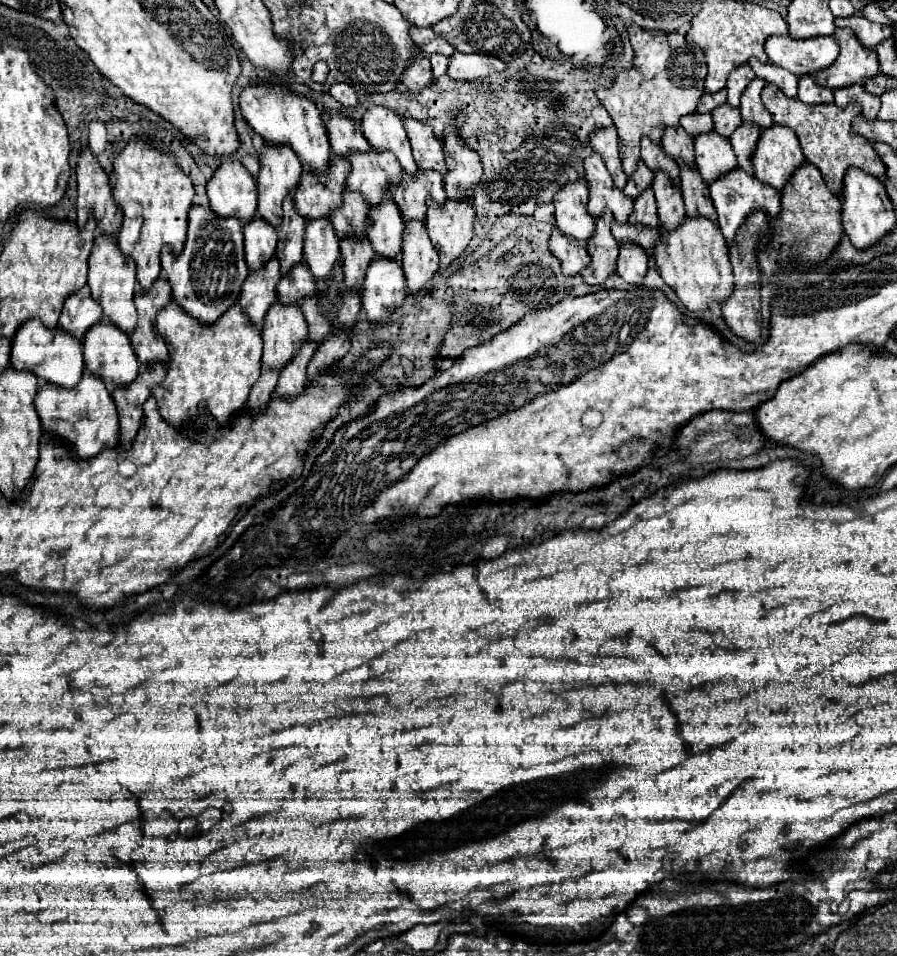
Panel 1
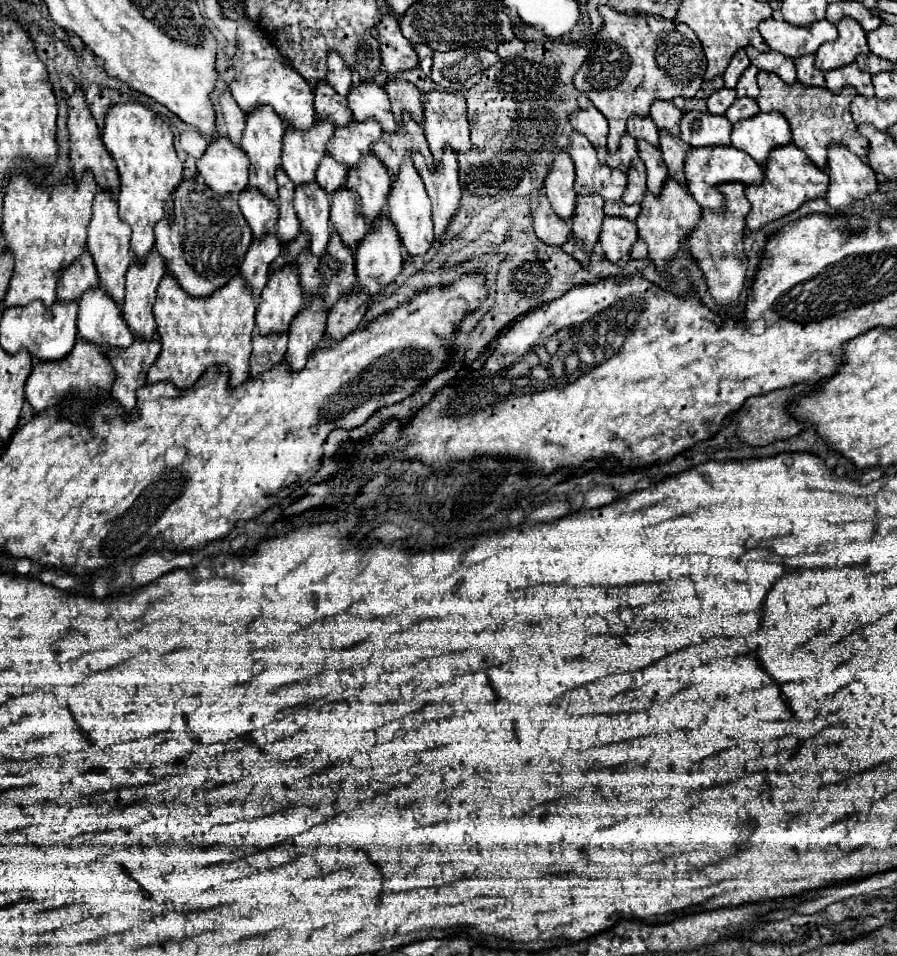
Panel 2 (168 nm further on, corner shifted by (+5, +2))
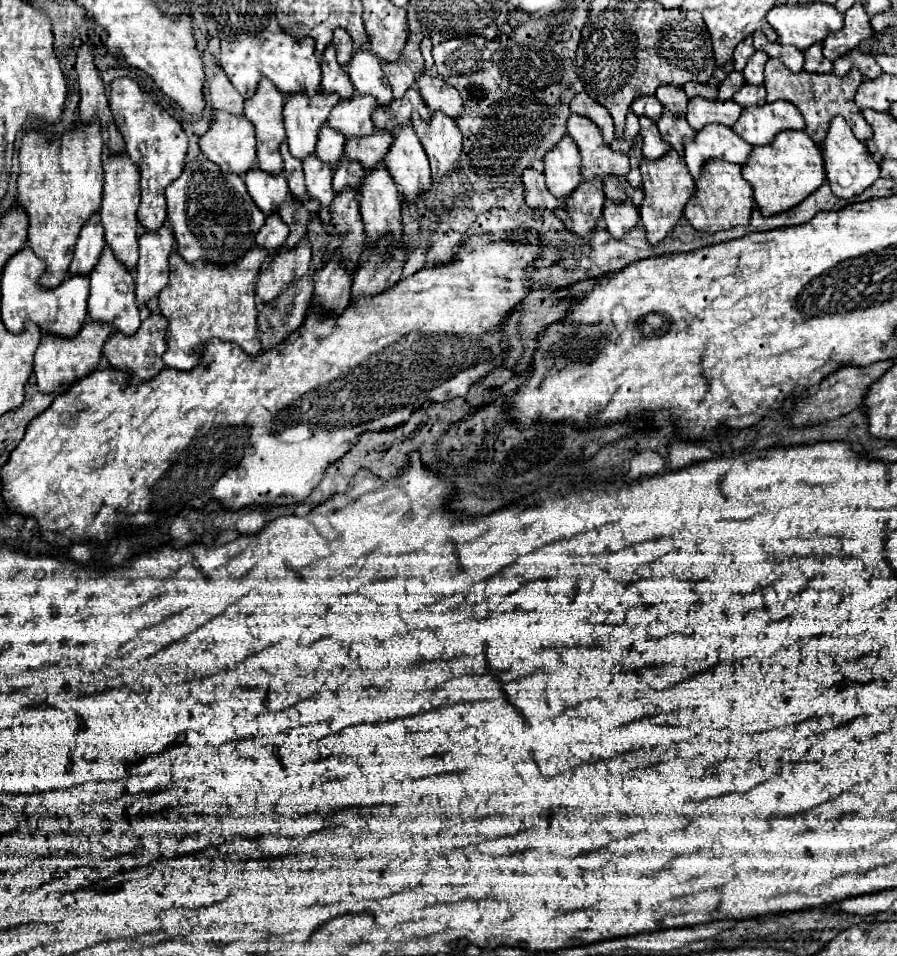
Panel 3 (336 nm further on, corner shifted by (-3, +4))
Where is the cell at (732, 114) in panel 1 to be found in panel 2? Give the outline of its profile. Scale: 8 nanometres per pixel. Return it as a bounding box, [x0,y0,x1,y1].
[708,87,736,115]

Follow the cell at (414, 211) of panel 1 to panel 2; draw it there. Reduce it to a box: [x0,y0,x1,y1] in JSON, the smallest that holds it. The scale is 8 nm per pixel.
[372,113,434,175]

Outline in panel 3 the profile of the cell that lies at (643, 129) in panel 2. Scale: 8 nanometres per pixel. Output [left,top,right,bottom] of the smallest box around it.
[632,97,662,121]

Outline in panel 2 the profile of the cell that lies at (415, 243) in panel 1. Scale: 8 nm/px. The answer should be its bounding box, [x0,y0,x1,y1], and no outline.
[388,159,434,255]

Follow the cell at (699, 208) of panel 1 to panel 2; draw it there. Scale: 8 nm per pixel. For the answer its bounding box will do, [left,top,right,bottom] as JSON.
[660,131,690,189]

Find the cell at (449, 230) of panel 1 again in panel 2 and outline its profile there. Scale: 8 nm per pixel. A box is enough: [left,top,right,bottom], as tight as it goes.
[412,149,460,237]

